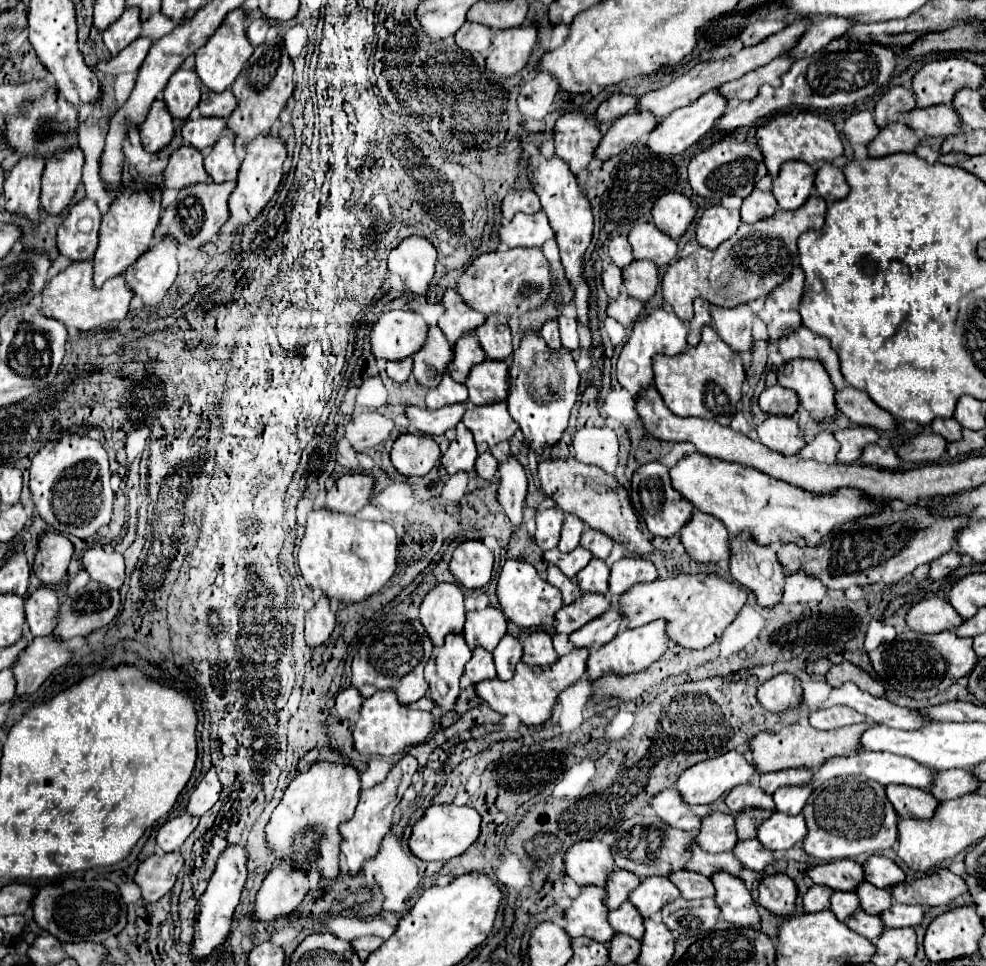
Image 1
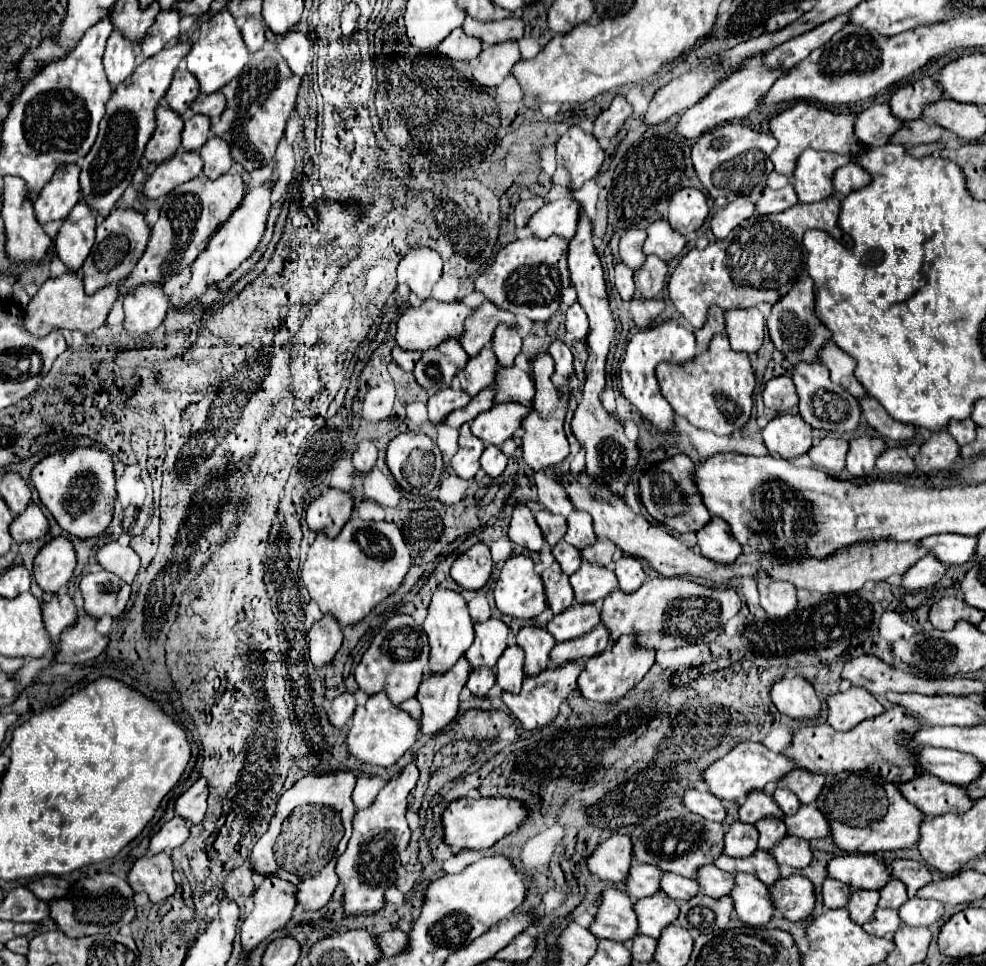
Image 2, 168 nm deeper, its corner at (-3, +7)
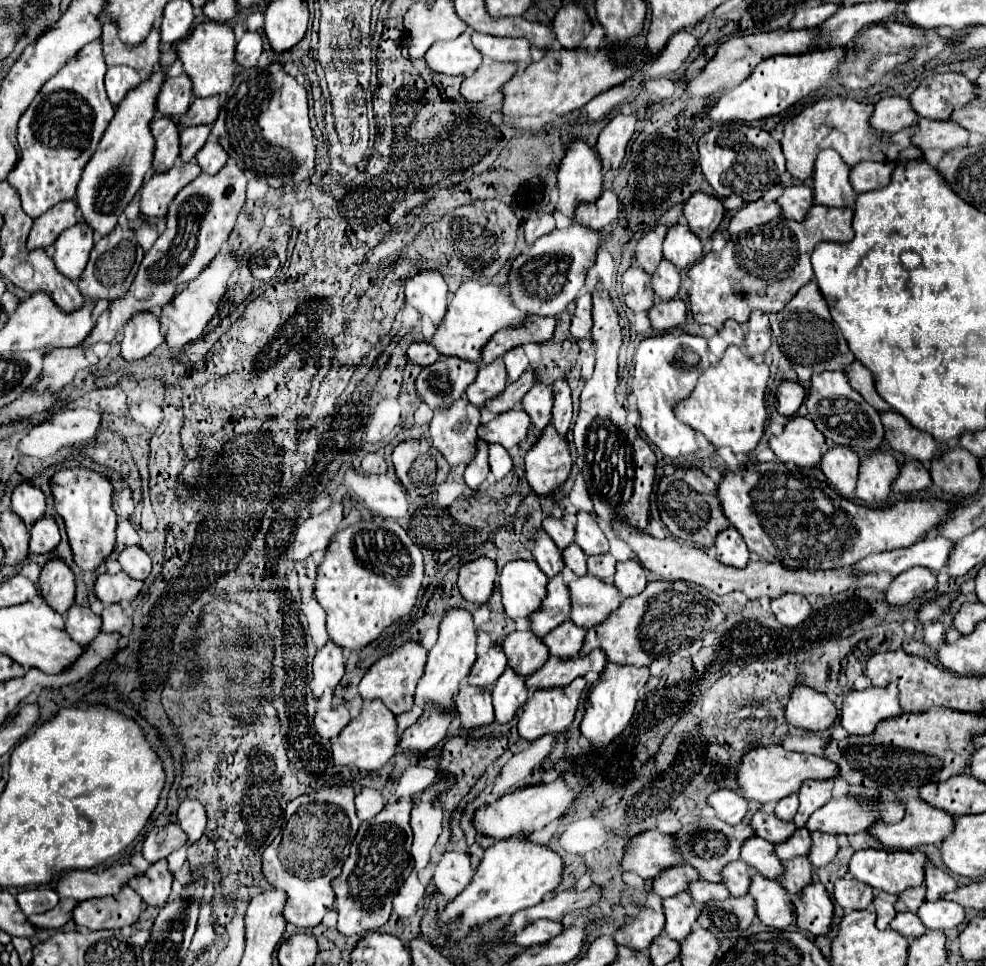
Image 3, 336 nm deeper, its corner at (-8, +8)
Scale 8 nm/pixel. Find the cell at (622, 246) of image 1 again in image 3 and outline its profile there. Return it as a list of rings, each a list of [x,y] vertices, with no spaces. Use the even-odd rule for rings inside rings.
[[[656,226],[648,234],[644,234],[636,244],[636,262],[646,274],[652,274],[662,260],[662,240],[666,230],[666,226]]]

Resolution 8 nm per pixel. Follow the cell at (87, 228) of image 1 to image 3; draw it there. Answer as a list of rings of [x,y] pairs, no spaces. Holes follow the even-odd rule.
[[[78,222],[64,230],[54,242],[54,264],[70,280],[78,280],[88,262],[88,254],[94,246],[94,230],[86,222]]]

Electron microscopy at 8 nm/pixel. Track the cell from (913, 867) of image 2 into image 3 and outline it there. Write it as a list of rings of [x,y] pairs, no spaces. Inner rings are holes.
[[[926,864],[924,884],[926,884],[926,900],[938,900],[940,894],[954,890],[958,882],[948,872],[944,872],[932,864]]]

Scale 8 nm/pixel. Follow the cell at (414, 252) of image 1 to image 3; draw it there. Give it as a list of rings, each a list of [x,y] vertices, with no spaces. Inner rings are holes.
[[[436,268],[420,270],[410,276],[406,282],[406,302],[418,312],[428,314],[434,326],[438,326],[448,304],[448,286],[444,276]]]

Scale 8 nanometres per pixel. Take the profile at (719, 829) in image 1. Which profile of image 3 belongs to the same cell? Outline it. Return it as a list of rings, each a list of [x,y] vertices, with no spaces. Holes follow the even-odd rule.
[[[752,836],[742,844],[740,858],[752,868],[756,868],[758,874],[762,874],[764,878],[774,880],[782,874],[782,866],[774,854],[774,846],[770,842],[764,842],[758,836]]]

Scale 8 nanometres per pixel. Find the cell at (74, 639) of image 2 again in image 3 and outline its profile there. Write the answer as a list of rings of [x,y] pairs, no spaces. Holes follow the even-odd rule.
[[[112,604],[112,606],[106,606],[102,610],[102,628],[100,628],[100,632],[120,634],[122,638],[128,638],[130,630],[132,630],[132,620],[122,612],[120,604]]]

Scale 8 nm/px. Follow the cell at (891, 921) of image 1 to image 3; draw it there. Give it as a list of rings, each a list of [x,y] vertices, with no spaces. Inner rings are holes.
[[[950,900],[924,902],[918,908],[918,918],[928,930],[948,930],[964,920],[964,908]]]

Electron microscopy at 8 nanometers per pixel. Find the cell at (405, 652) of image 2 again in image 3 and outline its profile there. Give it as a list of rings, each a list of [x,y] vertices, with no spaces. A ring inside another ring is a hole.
[[[414,640],[404,642],[398,650],[394,650],[386,658],[380,658],[368,668],[368,672],[360,680],[360,696],[364,700],[380,698],[394,714],[402,714],[414,706],[414,688],[424,674],[424,664],[426,664],[426,648]]]

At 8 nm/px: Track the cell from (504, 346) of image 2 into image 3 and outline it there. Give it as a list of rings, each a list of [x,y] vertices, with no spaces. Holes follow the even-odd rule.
[[[520,346],[508,350],[508,354],[504,354],[504,364],[506,364],[506,370],[508,370],[508,378],[514,382],[516,378],[522,376],[522,372],[530,366],[524,350]]]

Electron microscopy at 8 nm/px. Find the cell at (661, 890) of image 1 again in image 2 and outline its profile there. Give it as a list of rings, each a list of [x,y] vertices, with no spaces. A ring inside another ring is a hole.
[[[665,873],[663,875],[661,889],[669,897],[673,897],[675,901],[679,901],[679,903],[687,903],[687,899],[695,897],[701,891],[699,883],[695,883],[693,879],[687,879],[687,877],[679,877],[675,873]]]

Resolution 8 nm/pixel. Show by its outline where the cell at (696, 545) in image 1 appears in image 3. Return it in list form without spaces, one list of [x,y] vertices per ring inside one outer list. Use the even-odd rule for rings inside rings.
[[[728,526],[726,530],[722,530],[718,536],[716,536],[716,558],[722,562],[722,564],[728,564],[728,566],[734,566],[734,568],[744,568],[748,564],[748,548],[746,548],[746,542],[742,540],[740,532],[734,530],[734,526]]]

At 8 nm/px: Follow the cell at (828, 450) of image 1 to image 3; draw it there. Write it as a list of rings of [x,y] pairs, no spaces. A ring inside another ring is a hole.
[[[832,446],[820,460],[822,472],[844,498],[854,498],[858,462],[858,454],[848,446]]]

